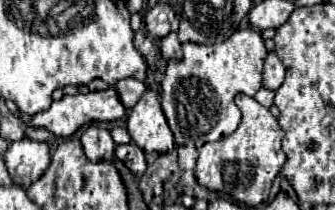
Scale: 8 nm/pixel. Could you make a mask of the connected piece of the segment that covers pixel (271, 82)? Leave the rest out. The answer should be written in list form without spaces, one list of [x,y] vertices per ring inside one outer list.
[[[272,51],[268,53],[264,63],[264,87],[276,91],[282,85],[282,81],[284,81],[284,65],[280,63],[278,55]]]

